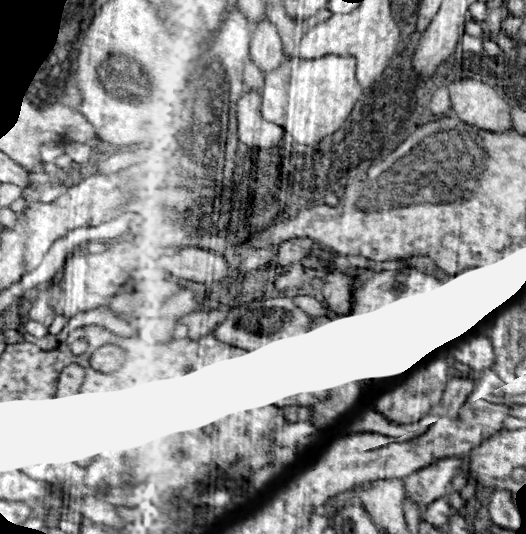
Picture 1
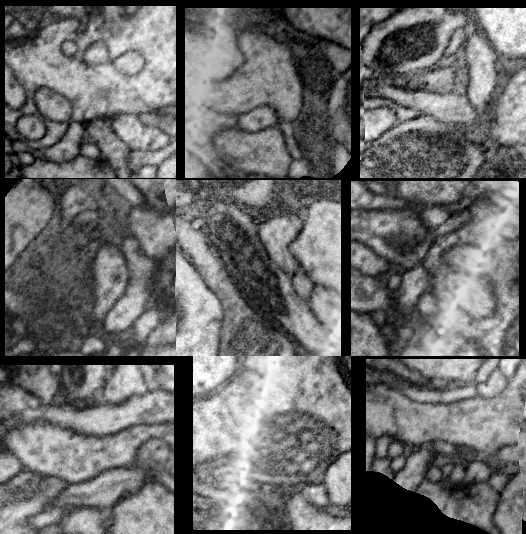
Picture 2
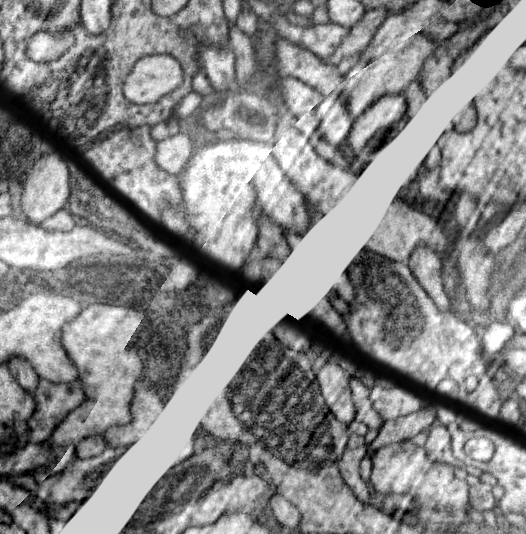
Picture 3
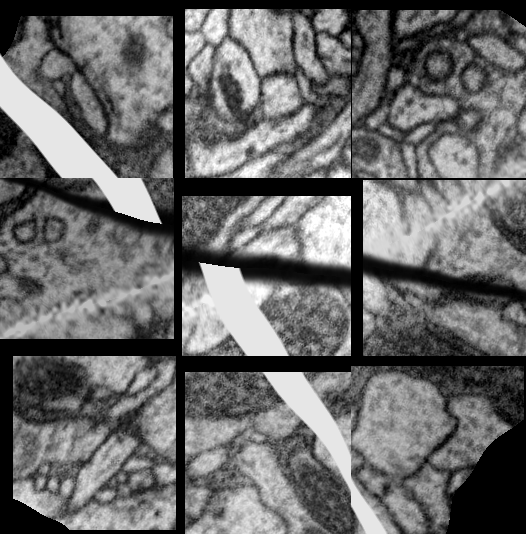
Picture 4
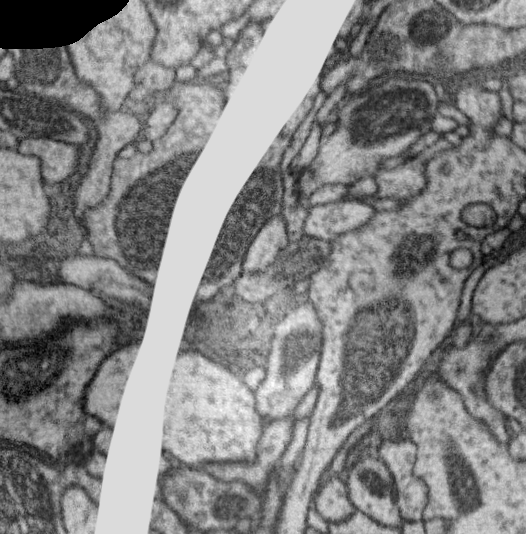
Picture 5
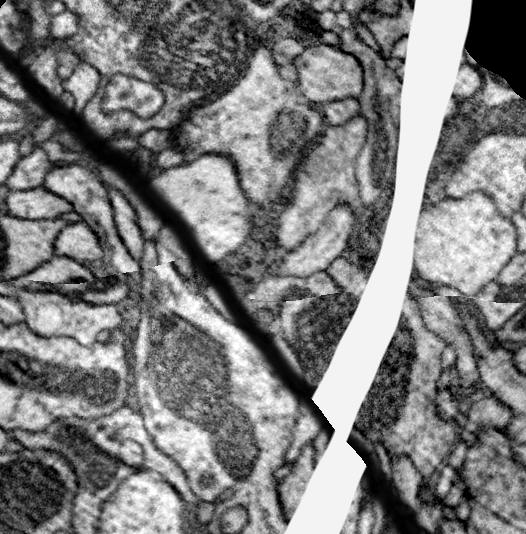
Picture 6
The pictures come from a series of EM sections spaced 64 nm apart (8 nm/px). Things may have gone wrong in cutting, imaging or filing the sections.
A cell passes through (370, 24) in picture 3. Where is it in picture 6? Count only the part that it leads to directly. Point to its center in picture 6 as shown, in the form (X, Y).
(33, 204)

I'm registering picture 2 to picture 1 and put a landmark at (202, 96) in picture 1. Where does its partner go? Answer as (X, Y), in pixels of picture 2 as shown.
(245, 272)

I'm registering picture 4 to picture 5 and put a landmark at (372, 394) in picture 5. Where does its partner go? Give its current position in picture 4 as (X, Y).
(191, 208)

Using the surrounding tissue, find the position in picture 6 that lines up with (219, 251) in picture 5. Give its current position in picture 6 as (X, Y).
(315, 339)

